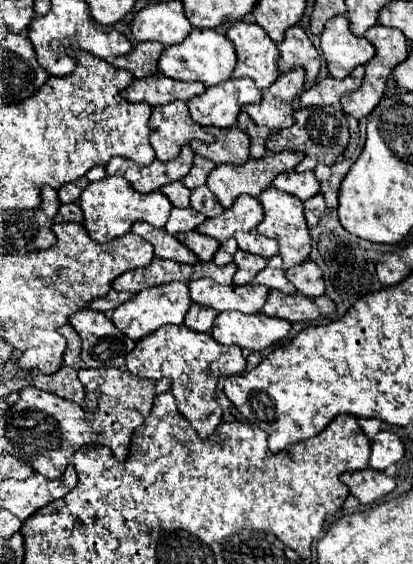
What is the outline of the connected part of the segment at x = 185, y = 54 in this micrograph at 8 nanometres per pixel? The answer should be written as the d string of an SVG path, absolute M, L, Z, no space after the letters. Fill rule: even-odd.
M195 28L191 36L187 36L181 44L165 48L163 56L159 58L159 70L175 80L199 80L205 86L213 86L217 82L229 80L235 68L237 54L233 42L215 30L199 30Z

